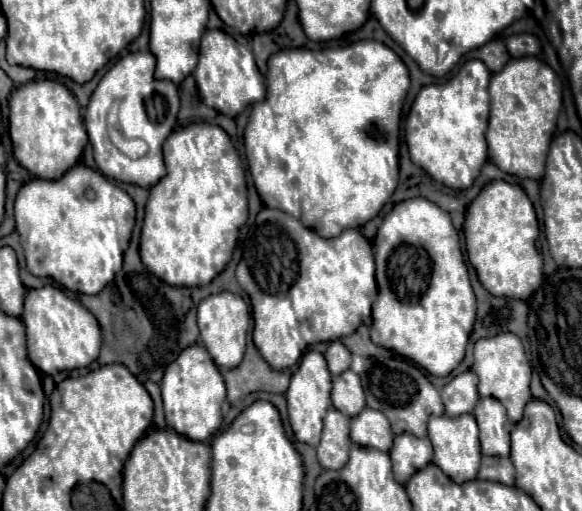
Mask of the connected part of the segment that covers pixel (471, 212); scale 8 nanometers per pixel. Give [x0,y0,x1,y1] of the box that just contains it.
[463,181,543,301]

